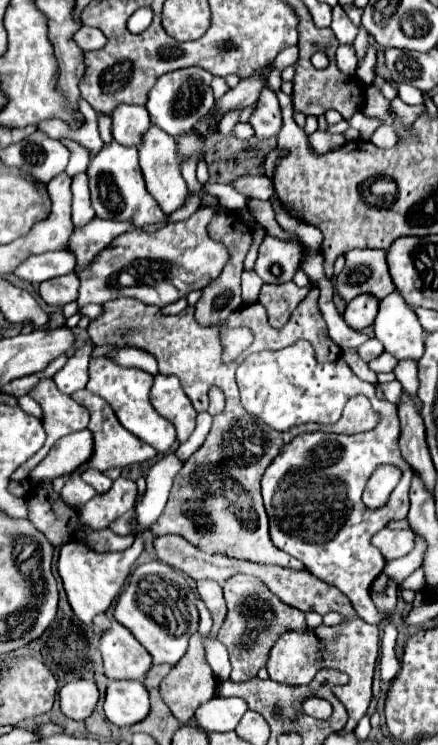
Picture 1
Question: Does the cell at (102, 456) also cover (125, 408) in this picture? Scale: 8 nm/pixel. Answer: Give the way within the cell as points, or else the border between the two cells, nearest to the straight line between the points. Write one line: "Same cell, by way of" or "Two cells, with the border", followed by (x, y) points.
Two cells, with the border (87, 388), (90, 392), (101, 396), (110, 403), (120, 424), (128, 432), (131, 432), (142, 442), (155, 448), (159, 453)

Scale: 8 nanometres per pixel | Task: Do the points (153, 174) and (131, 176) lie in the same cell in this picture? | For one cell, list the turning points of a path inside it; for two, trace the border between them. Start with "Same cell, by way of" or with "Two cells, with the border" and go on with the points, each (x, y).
Two cells, with the border (137, 147), (139, 165), (146, 188), (160, 205), (160, 208), (171, 217)

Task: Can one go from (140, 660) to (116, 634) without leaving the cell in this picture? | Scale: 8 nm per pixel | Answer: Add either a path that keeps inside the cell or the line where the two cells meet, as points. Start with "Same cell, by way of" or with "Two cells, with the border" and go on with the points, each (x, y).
Same cell, by way of (131, 645)

